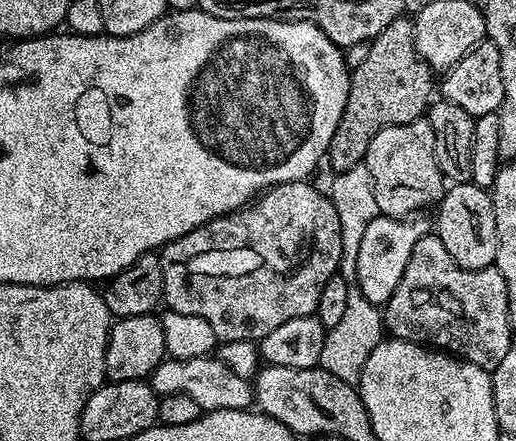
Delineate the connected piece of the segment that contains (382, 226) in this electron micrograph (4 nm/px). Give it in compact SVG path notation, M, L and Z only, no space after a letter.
M379 214L372 225L368 225L360 241L360 253L356 253L356 290L364 293L368 301L385 305L392 293L396 293L396 285L400 285L400 277L404 277L408 257L412 257L412 245L416 245L416 241L420 241L420 237L431 230L431 220L429 223L422 218L426 217L393 219L391 215Z

